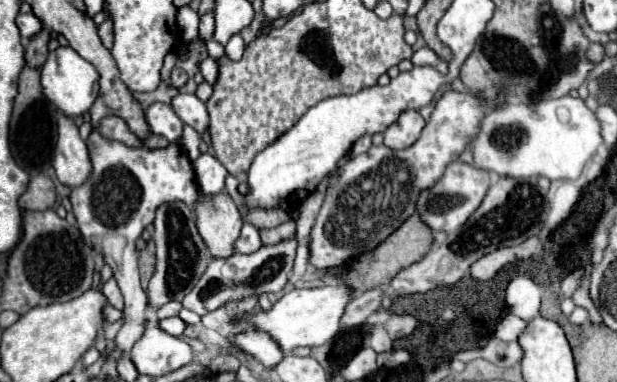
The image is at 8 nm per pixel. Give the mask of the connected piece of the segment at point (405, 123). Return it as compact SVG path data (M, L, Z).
M403 111L399 119L385 131L385 145L391 149L405 149L419 139L421 129L425 127L423 117L417 111Z

